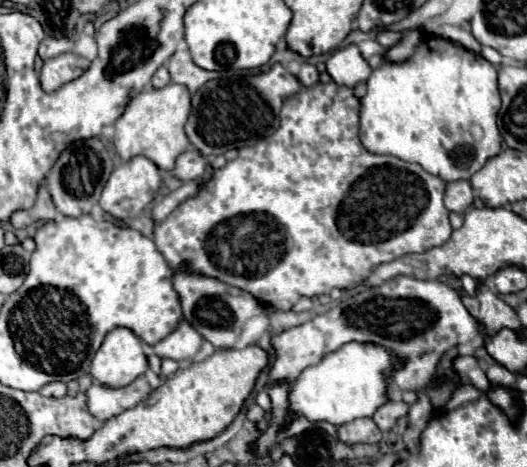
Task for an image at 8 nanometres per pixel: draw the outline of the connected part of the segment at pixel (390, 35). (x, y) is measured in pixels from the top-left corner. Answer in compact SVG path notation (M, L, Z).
M378 32L378 36L376 36L376 42L380 44L380 46L384 46L384 48L392 48L396 42L400 42L400 38L402 38L402 34L398 34L398 32Z

